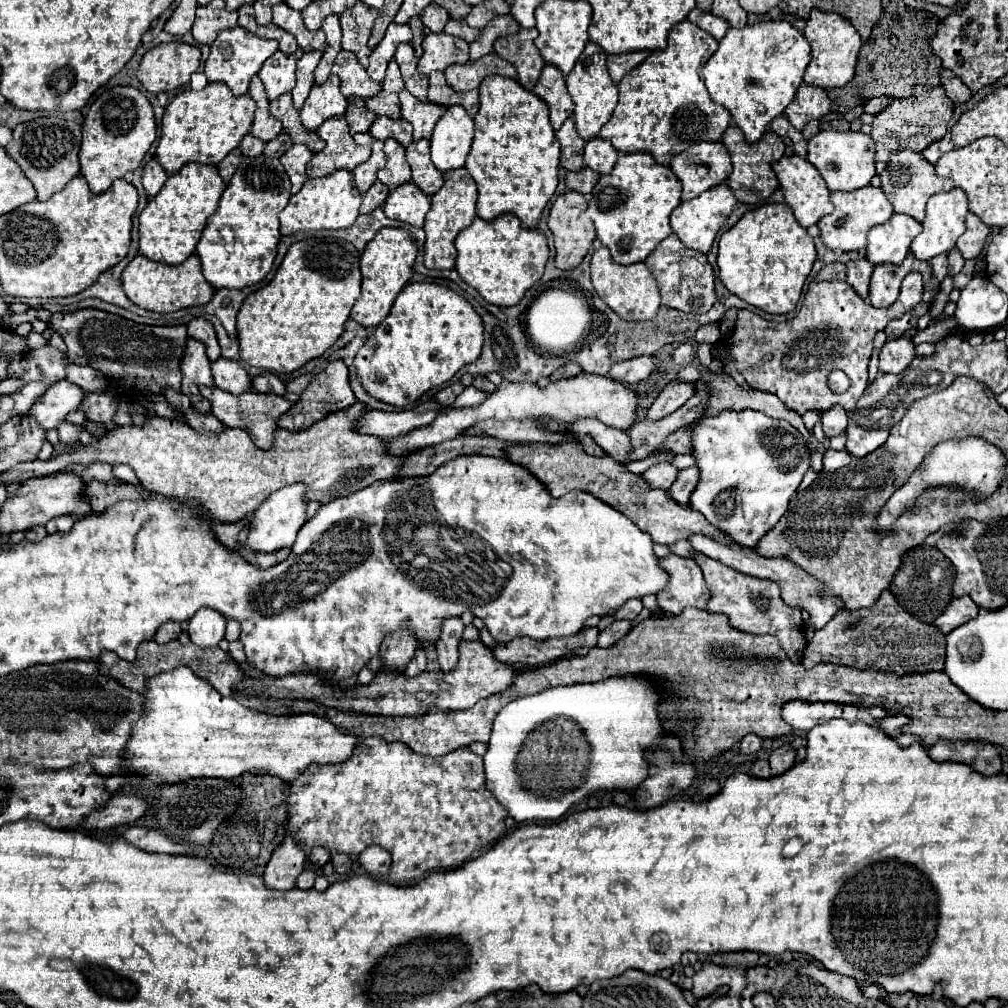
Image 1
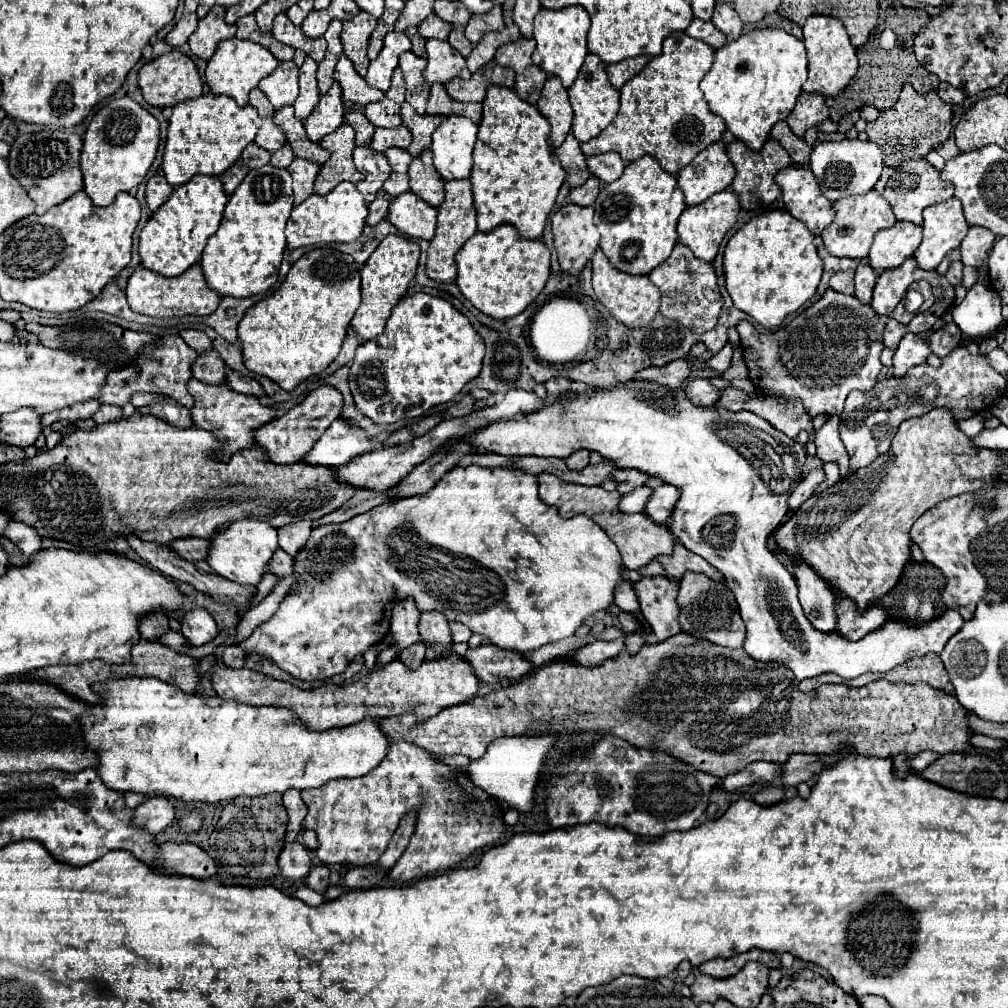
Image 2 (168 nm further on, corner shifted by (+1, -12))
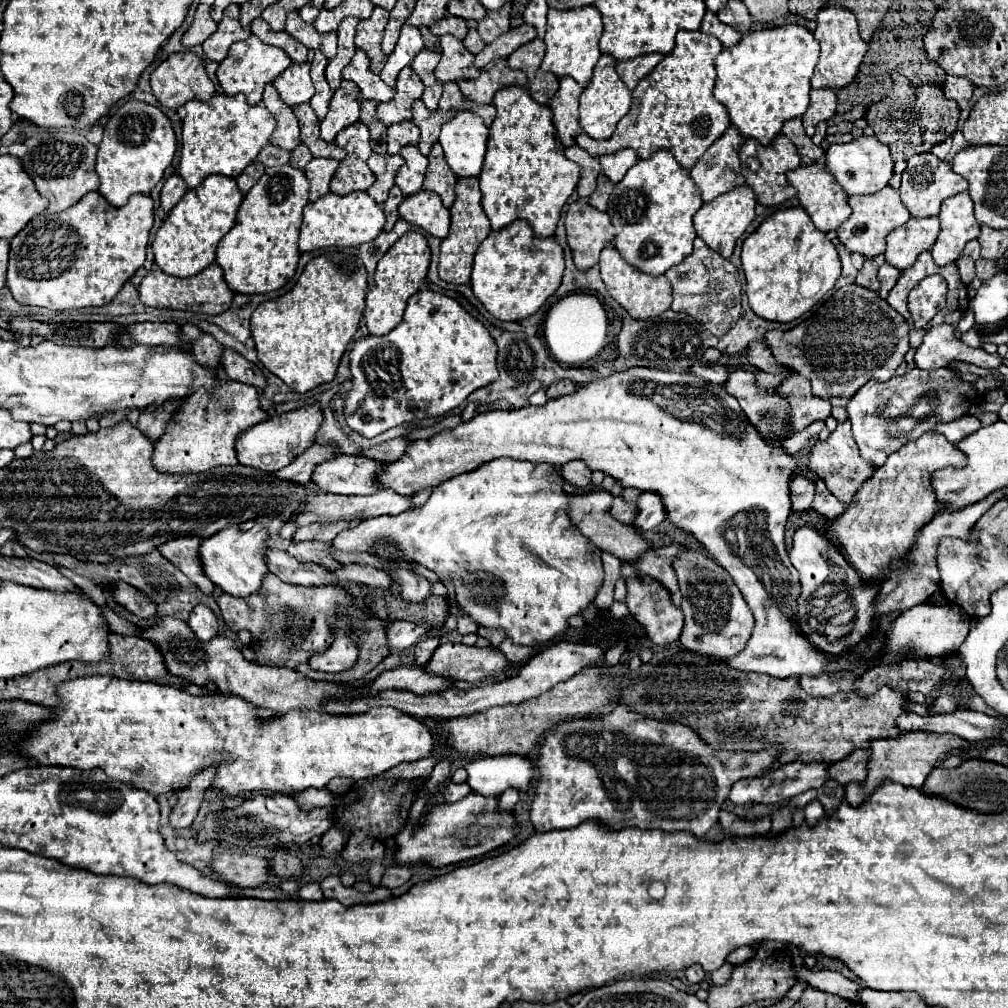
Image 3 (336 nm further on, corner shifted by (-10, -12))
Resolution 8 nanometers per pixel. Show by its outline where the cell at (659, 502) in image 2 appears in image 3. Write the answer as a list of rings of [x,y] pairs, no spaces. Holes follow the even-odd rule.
[[[641,494],[635,502],[635,508],[637,508],[637,516],[633,520],[633,526],[641,532],[653,530],[667,516],[663,510],[663,502],[657,494]]]

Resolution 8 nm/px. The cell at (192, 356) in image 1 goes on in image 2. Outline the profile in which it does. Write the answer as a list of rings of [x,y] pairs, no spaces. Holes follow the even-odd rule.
[[[162,336],[160,342],[146,346],[140,354],[138,366],[124,368],[120,372],[110,372],[106,382],[100,388],[100,402],[102,404],[116,404],[124,406],[130,402],[134,392],[156,392],[174,398],[186,408],[194,406],[194,398],[186,392],[186,384],[192,378],[192,364],[198,358],[198,352],[192,350],[180,336]]]

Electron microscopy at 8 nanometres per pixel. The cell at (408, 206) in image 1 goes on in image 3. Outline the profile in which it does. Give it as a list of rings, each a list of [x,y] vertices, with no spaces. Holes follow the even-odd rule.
[[[421,190],[403,200],[399,206],[399,214],[413,226],[427,230],[437,238],[445,238],[449,234],[449,210],[441,204],[439,194]]]

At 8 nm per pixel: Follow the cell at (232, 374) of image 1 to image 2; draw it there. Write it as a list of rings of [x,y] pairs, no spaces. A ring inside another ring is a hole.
[[[216,350],[200,354],[192,364],[192,374],[208,386],[226,386],[226,364]]]

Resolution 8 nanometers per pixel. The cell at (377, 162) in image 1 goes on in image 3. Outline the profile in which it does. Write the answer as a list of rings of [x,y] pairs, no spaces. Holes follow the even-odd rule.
[[[373,152],[369,156],[367,164],[369,164],[369,168],[373,170],[373,174],[377,178],[375,184],[367,190],[367,194],[371,198],[375,198],[377,204],[383,204],[387,200],[389,190],[395,184],[395,174],[397,174],[399,166],[403,166],[403,156],[399,156],[399,154],[395,154],[395,156],[391,156],[391,154],[375,154]]]

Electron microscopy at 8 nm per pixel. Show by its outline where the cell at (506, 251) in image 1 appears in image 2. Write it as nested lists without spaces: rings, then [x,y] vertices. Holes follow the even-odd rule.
[[[502,224],[492,232],[476,232],[456,254],[456,268],[456,284],[472,306],[496,320],[506,320],[524,312],[542,292],[550,276],[550,250],[540,240],[524,240],[514,226]]]

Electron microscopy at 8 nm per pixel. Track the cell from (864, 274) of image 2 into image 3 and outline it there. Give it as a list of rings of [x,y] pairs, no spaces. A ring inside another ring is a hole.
[[[887,262],[879,268],[879,280],[881,280],[881,288],[879,288],[879,296],[887,298],[887,294],[891,292],[891,288],[897,284],[899,280],[899,270],[895,266],[889,266]]]

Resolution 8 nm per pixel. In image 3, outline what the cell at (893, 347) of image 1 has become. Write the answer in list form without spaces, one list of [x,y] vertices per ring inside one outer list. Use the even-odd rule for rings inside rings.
[[[939,324],[927,330],[923,344],[917,348],[915,366],[923,370],[943,368],[951,362],[967,362],[981,368],[999,368],[999,354],[987,354],[983,348],[969,348],[955,336],[955,326]]]

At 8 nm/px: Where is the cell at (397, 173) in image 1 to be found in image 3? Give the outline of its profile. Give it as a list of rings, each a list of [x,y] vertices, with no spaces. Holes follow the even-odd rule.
[[[405,146],[399,154],[405,158],[405,164],[399,168],[395,184],[403,190],[405,196],[411,196],[423,188],[423,178],[429,162],[417,146]]]

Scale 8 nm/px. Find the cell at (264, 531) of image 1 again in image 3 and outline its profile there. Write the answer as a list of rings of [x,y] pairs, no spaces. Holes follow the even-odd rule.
[[[255,524],[247,532],[241,532],[237,526],[227,526],[217,534],[213,534],[211,538],[205,538],[199,548],[199,560],[205,576],[215,586],[219,586],[225,594],[237,598],[245,598],[253,594],[255,590],[259,590],[265,574],[269,572],[267,564],[263,562],[263,552],[267,548],[265,540],[267,540],[267,532],[259,524]]]

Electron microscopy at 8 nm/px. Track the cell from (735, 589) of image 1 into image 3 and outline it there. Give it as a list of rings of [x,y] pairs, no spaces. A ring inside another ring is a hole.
[[[683,546],[671,564],[683,594],[681,610],[685,614],[685,626],[679,638],[681,644],[687,650],[713,660],[725,660],[739,654],[751,636],[753,614],[727,570],[723,570],[705,550],[693,550],[691,546]]]

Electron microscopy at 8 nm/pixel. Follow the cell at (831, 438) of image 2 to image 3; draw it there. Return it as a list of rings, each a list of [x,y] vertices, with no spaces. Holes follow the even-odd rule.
[[[849,420],[837,424],[837,428],[831,432],[831,436],[829,436],[825,442],[817,440],[817,442],[811,446],[807,468],[809,468],[817,478],[821,478],[821,480],[827,484],[829,492],[831,492],[833,496],[837,496],[843,504],[851,504],[851,500],[853,500],[857,488],[859,488],[859,486],[873,474],[873,470],[875,470],[875,466],[873,466],[871,462],[867,462],[867,460],[861,458],[859,448],[857,448],[857,444],[855,444],[855,440],[853,440],[853,434],[851,434],[851,422],[849,422]]]

